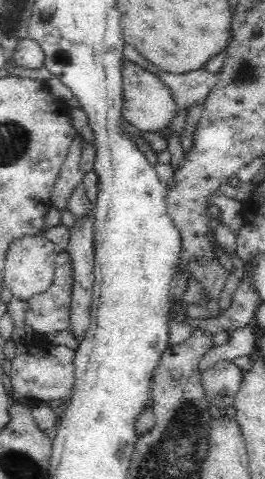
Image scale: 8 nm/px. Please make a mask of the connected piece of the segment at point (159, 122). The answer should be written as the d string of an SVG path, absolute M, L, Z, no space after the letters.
M125 59L123 66L123 79L124 111L122 111L122 118L124 121L131 123L142 132L158 133L165 137L165 132L170 128L172 119L178 113L178 104L172 96L170 87L160 77L128 59Z

